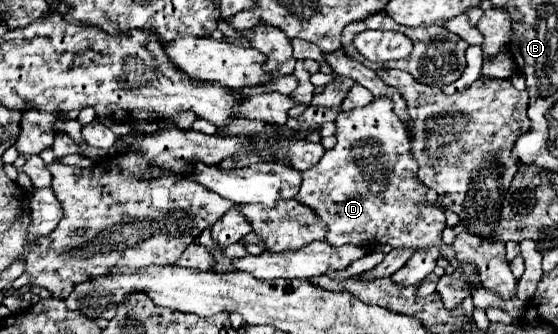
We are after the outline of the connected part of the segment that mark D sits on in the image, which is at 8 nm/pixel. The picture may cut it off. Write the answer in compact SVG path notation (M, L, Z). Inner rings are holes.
M385 96L383 98L373 98L373 102L367 104L367 106L363 106L363 108L355 108L355 110L349 110L349 112L339 112L335 124L337 124L337 134L335 134L337 136L337 144L331 150L325 152L325 156L319 160L319 164L315 164L313 168L309 168L309 170L303 172L303 182L301 182L301 188L299 188L297 196L295 196L295 200L299 200L301 204L313 208L313 212L317 212L317 216L321 216L321 220L325 220L325 224L329 226L325 240L329 244L333 244L333 246L357 244L361 248L371 248L375 244L389 244L389 246L395 246L395 248L413 248L413 250L423 250L427 246L441 244L441 257L446 258L449 260L450 265L458 268L459 262L456 262L454 249L451 246L443 246L443 242L441 242L441 230L445 228L445 214L427 204L427 198L425 198L427 186L421 184L421 180L417 178L417 170L419 168L417 168L417 162L413 160L413 156L409 154L409 140L411 138L409 138L409 132L407 132L405 124L393 112L393 102L391 100L385 100Z

